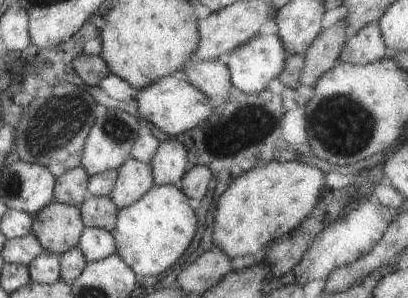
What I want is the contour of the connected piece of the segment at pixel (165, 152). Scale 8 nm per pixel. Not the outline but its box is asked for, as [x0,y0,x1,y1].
[148,140,187,184]

